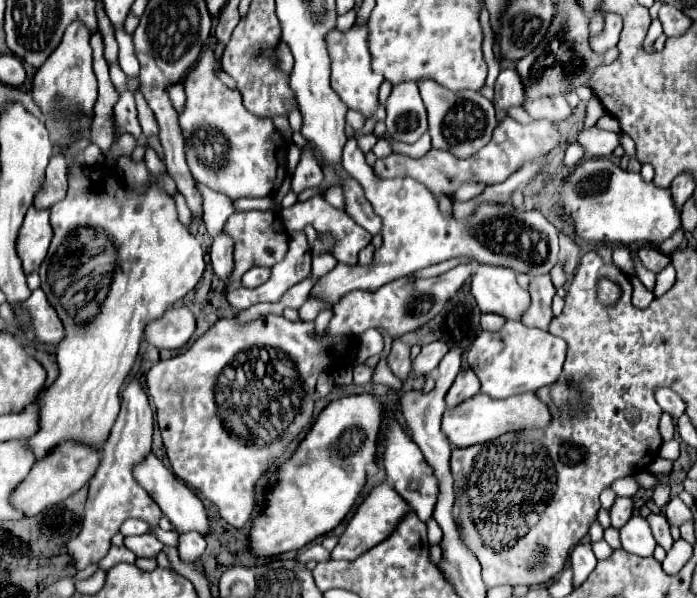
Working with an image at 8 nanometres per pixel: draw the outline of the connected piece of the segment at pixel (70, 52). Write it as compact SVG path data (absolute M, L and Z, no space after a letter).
M73 22L69 24L69 28L65 30L65 36L61 40L61 44L57 46L57 50L47 58L47 62L37 70L35 80L33 80L33 98L39 104L43 116L45 116L45 126L49 130L49 136L53 140L53 144L57 146L67 146L71 144L69 134L75 128L75 124L63 116L63 120L59 120L57 114L57 94L61 96L61 106L67 110L81 110L81 112L93 112L93 104L97 100L97 78L93 74L93 50L89 44L91 38L91 30L85 28L83 22Z

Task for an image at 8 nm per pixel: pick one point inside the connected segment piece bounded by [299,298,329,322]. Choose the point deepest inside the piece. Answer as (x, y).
(307, 312)

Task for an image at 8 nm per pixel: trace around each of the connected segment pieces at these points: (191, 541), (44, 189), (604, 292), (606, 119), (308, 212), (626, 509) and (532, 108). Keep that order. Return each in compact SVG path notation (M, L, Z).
M187 532L179 536L179 558L183 562L195 562L205 552L205 538L197 532Z
M61 154L52 156L45 170L45 184L35 194L35 208L51 208L67 194L67 162Z
M601 280L599 282L599 298L603 304L615 304L619 298L619 288L609 280Z
M606 113L603 117L601 117L598 120L598 122L596 123L596 126L611 132L620 131L619 121L608 113Z
M313 196L311 200L307 202L297 202L295 206L291 208L283 208L279 212L281 220L283 220L283 226L287 230L293 230L293 232L301 232L307 224L311 224L319 234L327 234L333 238L333 246L331 246L331 254L337 258L337 262L341 264L357 264L357 254L359 250L363 250L369 242L372 240L372 234L360 227L354 222L354 220L345 214L345 210L339 210L339 208L333 208L331 204L327 204L321 196Z
M617 498L611 506L611 524L621 528L633 516L633 498Z
M551 96L551 98L539 98L525 106L531 118L543 118L551 120L553 124L559 124L567 120L573 114L573 108L567 104L565 96Z

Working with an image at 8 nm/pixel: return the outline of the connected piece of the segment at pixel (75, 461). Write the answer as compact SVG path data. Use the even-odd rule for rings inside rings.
M59 444L55 452L49 452L41 462L35 462L29 476L11 496L13 506L25 512L25 516L35 516L41 510L57 502L63 502L65 498L75 494L75 490L79 490L91 480L91 476L97 472L99 460L101 460L101 452L95 452L95 448L83 448L83 444Z

